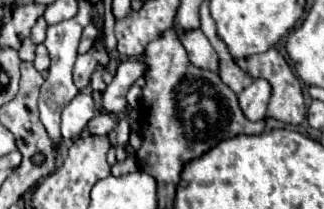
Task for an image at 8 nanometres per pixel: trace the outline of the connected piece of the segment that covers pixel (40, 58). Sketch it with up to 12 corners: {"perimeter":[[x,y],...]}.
{"perimeter":[[41,43],[35,51],[37,71],[47,71],[51,64],[47,47]]}

